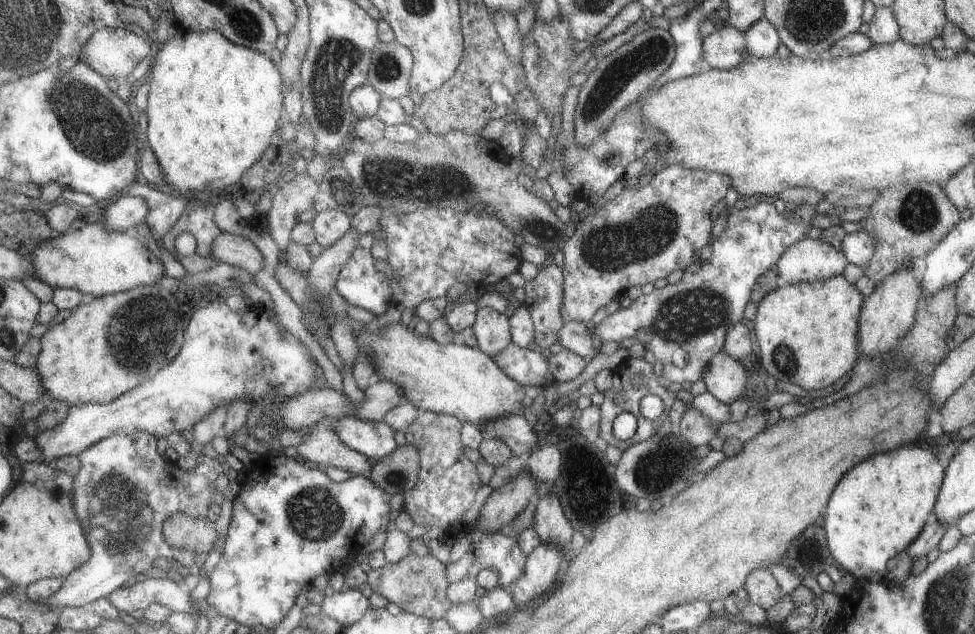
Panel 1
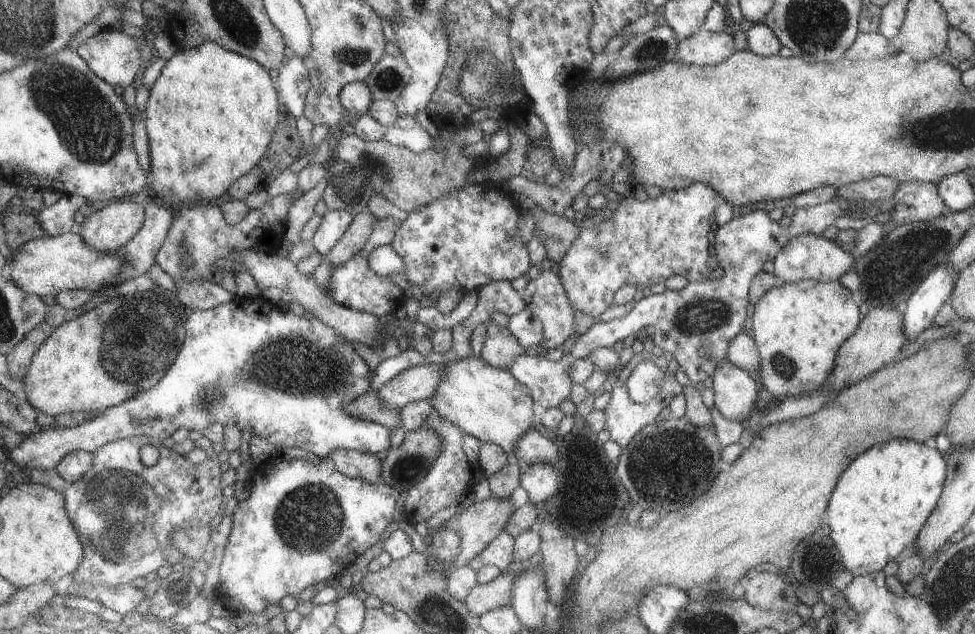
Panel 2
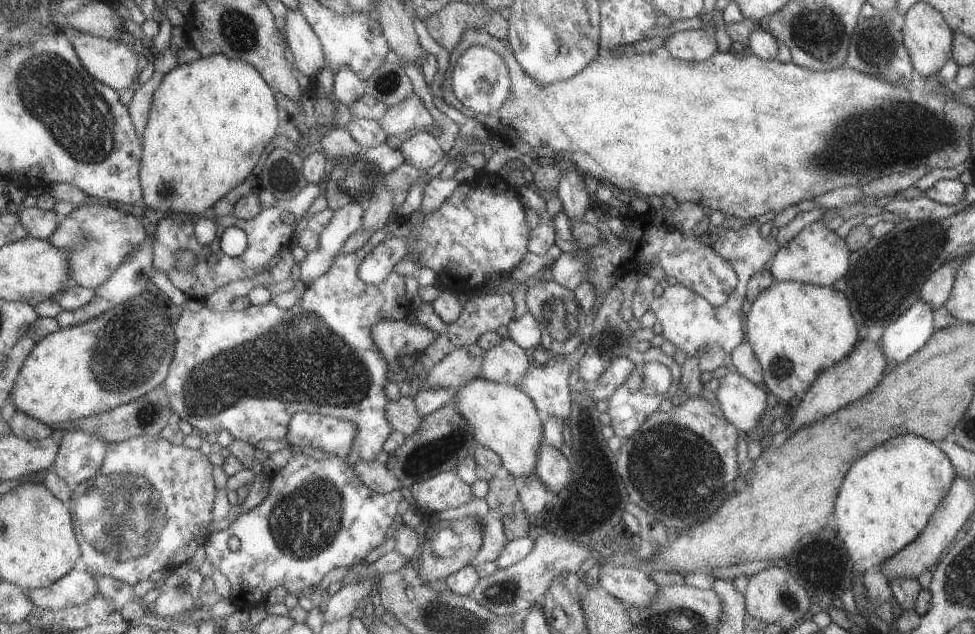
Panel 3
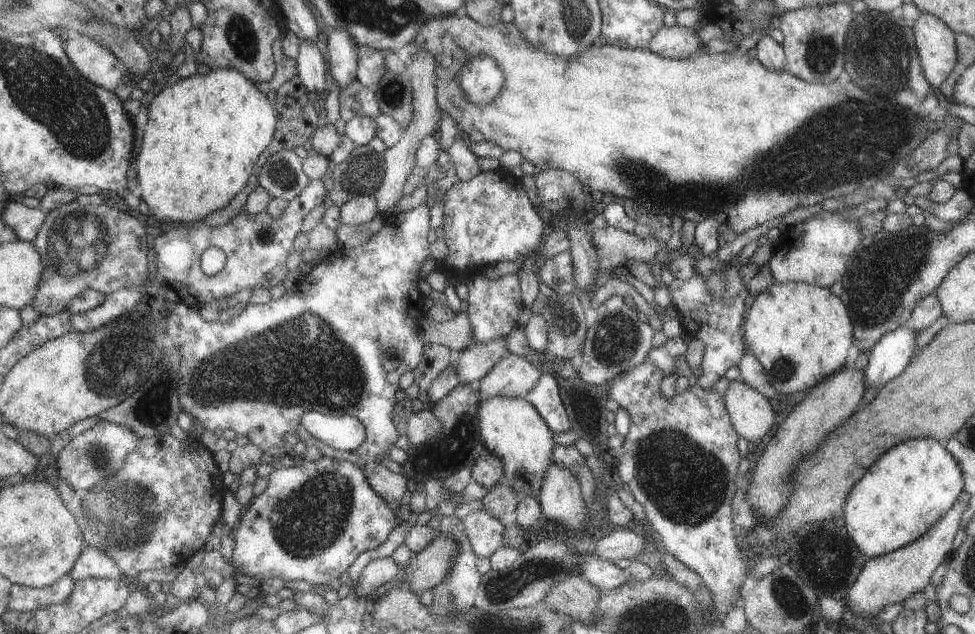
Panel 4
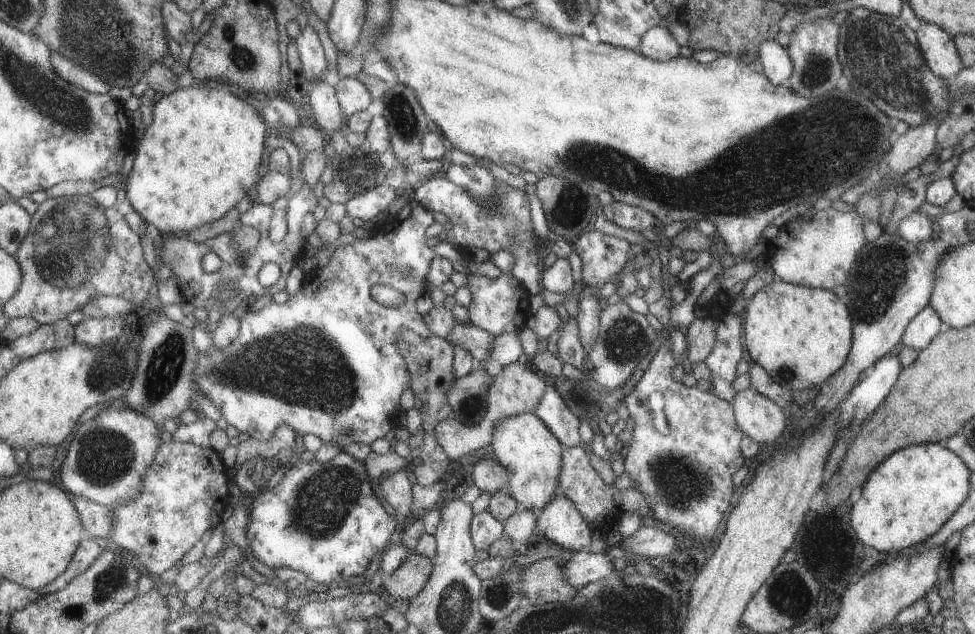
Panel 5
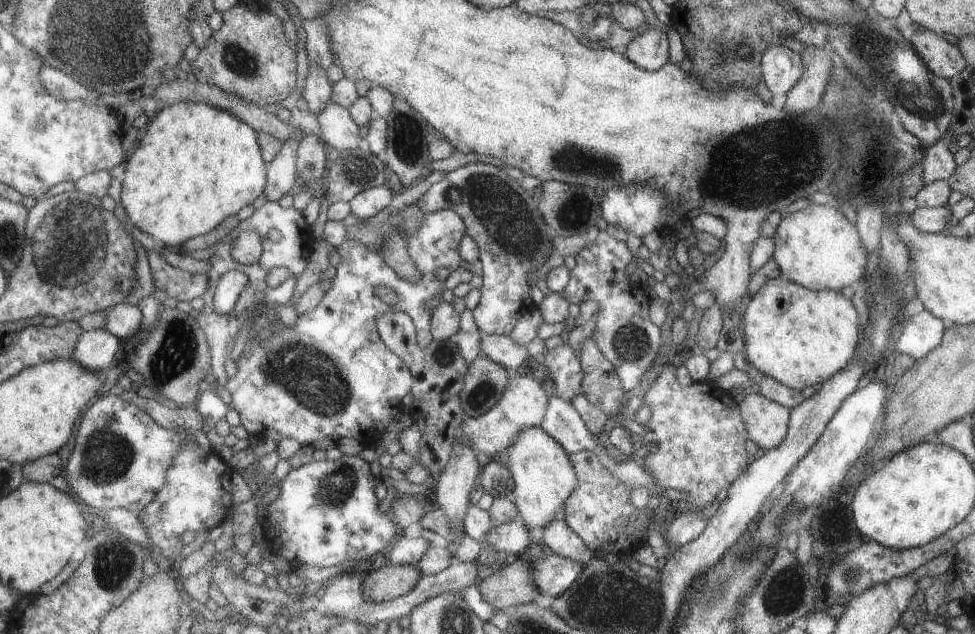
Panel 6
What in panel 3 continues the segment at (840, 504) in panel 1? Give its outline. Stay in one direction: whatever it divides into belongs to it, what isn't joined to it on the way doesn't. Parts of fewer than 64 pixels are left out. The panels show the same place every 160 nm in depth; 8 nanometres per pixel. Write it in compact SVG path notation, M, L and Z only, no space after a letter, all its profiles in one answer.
M910 434L888 438L850 466L836 494L830 522L837 536L841 538L855 572L855 580L851 588L855 604L859 604L861 598L864 598L865 589L860 578L865 570L876 570L883 561L915 540L915 537L925 528L939 501L947 494L954 477L955 471L950 460L943 454L937 443Z

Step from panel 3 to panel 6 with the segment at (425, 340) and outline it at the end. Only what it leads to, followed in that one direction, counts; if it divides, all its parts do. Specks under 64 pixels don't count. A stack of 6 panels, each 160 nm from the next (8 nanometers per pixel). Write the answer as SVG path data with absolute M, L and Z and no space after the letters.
M484 334L482 353L509 369L517 370L529 356L528 347L516 343L509 335Z

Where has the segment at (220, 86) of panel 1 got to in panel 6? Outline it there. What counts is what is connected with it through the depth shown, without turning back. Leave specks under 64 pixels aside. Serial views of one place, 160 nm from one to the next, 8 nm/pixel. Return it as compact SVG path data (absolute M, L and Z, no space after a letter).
M177 101L150 120L145 135L124 165L121 204L128 220L161 246L183 245L193 237L215 230L223 220L264 199L268 165L257 132L233 113L209 103Z

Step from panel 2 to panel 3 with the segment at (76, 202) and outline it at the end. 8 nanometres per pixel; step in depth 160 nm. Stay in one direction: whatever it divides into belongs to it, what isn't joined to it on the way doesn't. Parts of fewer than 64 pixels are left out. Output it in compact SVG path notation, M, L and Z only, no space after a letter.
M23 207L19 212L23 226L28 230L29 237L48 239L55 234L61 224L61 216L55 211L48 211L38 207Z

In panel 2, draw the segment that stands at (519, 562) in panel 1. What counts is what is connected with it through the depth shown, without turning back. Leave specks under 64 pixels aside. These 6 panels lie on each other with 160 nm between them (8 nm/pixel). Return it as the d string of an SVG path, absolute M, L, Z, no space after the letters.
M507 531L501 532L491 545L487 546L481 554L478 554L469 566L476 571L481 570L481 566L496 566L501 572L509 568L509 564L513 562L513 555L515 554L516 538Z

